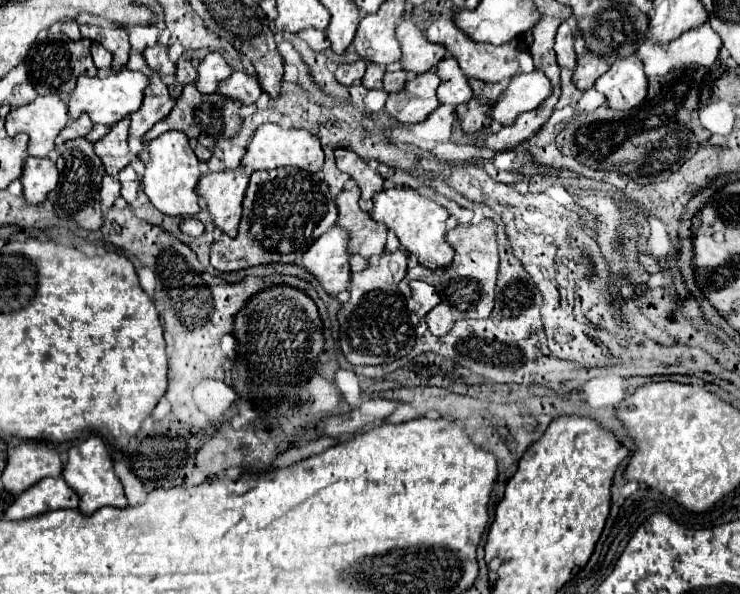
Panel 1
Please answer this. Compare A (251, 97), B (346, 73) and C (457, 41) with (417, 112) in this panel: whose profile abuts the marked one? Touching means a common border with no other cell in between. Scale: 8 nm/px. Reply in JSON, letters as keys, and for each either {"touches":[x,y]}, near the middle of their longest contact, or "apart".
{"A":"apart","B":"apart","C":"apart"}

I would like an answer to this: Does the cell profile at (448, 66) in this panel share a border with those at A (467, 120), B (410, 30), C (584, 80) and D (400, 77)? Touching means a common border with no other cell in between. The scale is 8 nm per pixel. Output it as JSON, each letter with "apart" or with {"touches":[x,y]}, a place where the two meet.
{"A":{"touches":[464,102]},"B":{"touches":[440,60]},"C":"apart","D":"apart"}

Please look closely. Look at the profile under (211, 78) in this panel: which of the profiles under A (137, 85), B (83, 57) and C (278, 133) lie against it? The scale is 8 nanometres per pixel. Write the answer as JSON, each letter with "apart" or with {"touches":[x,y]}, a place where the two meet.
{"A":"apart","B":"apart","C":"apart"}

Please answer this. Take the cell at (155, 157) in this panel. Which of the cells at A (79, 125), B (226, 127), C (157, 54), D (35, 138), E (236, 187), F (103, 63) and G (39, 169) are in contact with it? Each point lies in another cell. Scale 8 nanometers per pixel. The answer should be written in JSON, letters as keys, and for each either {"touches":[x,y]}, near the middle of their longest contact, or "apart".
{"A":"apart","B":{"touches":[169,131]},"C":"apart","D":"apart","E":{"touches":[196,187]},"F":"apart","G":"apart"}

